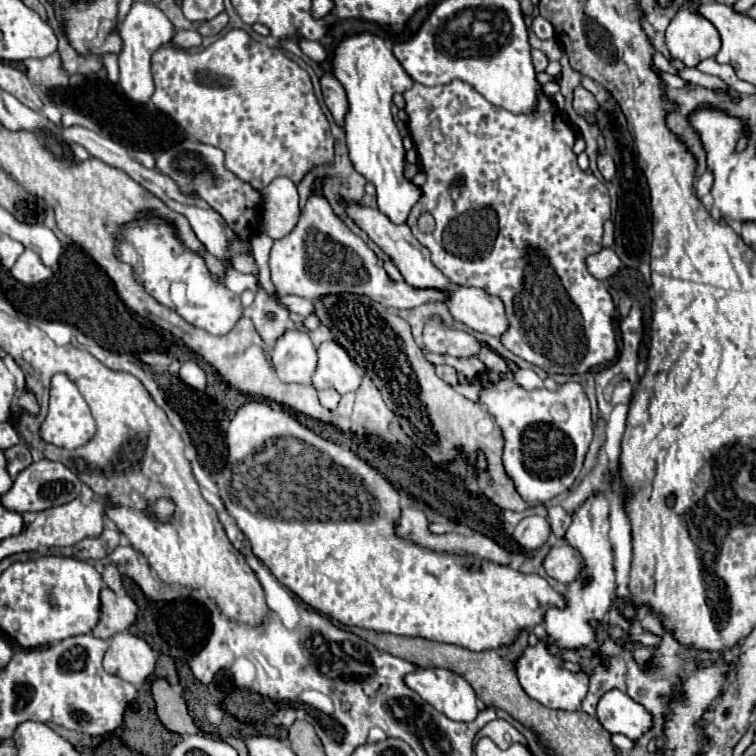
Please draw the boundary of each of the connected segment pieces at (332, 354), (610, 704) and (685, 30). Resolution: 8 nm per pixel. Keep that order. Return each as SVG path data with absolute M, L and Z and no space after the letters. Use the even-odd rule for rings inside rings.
M336 341L318 347L318 373L314 373L314 389L336 389L340 395L358 391L362 371Z
M610 689L600 697L596 717L606 731L622 733L630 739L638 739L652 727L652 717L646 709L618 689Z
M686 5L666 29L666 45L670 57L682 61L686 67L696 67L700 61L716 57L720 51L718 31L710 21L698 17L692 5Z

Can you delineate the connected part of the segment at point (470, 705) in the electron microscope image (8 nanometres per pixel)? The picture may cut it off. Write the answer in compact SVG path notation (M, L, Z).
M416 669L404 677L404 683L452 721L474 721L480 711L474 689L450 669Z

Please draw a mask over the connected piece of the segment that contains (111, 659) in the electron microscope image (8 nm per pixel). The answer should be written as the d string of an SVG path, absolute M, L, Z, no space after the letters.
M124 631L110 639L104 669L132 685L140 685L154 673L157 658L158 653L144 639Z

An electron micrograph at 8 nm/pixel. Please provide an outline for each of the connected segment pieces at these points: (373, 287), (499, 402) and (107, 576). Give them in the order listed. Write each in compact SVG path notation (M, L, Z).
M324 195L308 197L296 227L286 237L274 241L270 271L280 295L298 295L310 301L338 293L366 295L384 307L396 309L410 309L428 301L446 301L446 293L438 293L436 289L412 289L408 283L390 281L384 267L378 265L376 253L346 227Z
M500 379L500 381L490 381L490 383L480 381L480 385L482 385L480 405L490 415L494 415L498 427L502 429L504 469L506 469L506 475L512 479L520 497L526 503L536 505L536 503L546 503L546 501L566 493L572 487L572 483L576 481L576 477L582 469L582 463L584 463L584 455L592 441L590 403L588 403L588 397L586 397L584 389L580 387L580 383L568 381L568 383L558 385L556 391L548 391L548 389L526 391L520 385L512 383L510 379Z
M108 565L104 569L104 575L102 575L102 581L106 587L110 587L114 593L120 593L122 591L122 581L120 581L120 571L116 565Z

